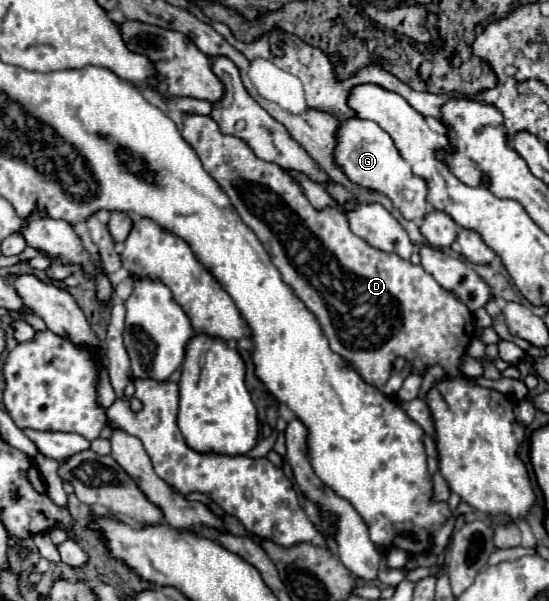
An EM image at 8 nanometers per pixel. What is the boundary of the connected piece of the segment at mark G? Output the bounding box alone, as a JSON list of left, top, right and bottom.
[335,117,429,221]

